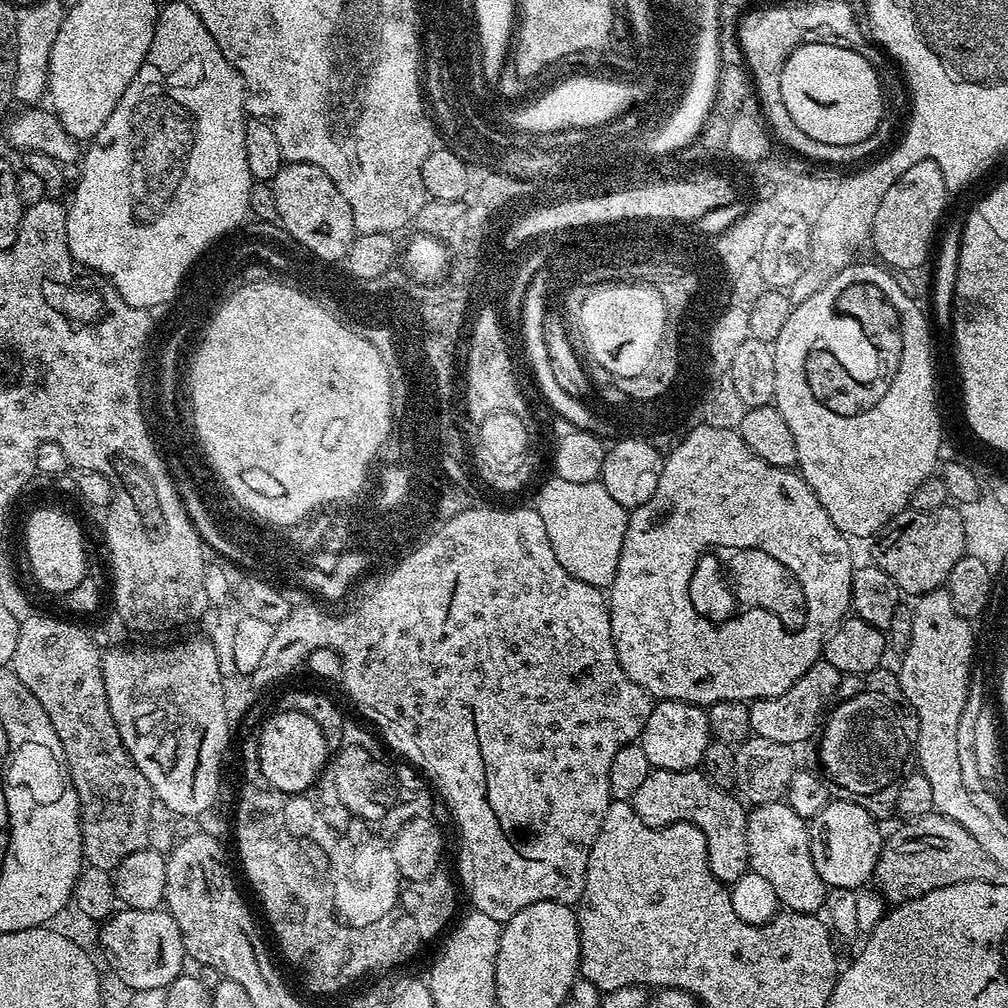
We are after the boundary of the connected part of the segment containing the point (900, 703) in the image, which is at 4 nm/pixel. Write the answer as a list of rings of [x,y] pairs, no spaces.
[[[869,675],[866,680],[867,687],[863,692],[843,697],[839,701],[841,704],[836,709],[833,707],[827,713],[822,724],[822,731],[818,736],[818,741],[820,740],[820,764],[824,767],[825,772],[823,775],[833,785],[836,783],[844,791],[841,793],[848,798],[880,796],[888,787],[889,791],[901,779],[902,773],[905,771],[904,763],[910,760],[916,746],[915,712],[902,699],[897,677],[895,675],[880,675]]]

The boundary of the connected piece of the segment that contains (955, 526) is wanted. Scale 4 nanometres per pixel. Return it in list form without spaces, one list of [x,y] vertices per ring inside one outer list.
[[[945,506],[925,512],[905,510],[885,526],[875,537],[874,543],[871,563],[885,571],[905,597],[925,596],[927,592],[947,585],[950,570],[954,570],[954,562],[966,554],[967,540],[961,509]]]

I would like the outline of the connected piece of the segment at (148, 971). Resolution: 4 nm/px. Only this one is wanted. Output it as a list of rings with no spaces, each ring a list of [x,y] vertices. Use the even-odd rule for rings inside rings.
[[[124,908],[103,921],[99,929],[99,947],[104,947],[104,956],[116,971],[125,989],[167,989],[185,971],[186,955],[183,936],[177,922],[167,910],[134,910]]]

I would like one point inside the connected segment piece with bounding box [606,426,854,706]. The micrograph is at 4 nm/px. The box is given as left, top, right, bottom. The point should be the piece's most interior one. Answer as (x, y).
(713, 492)

